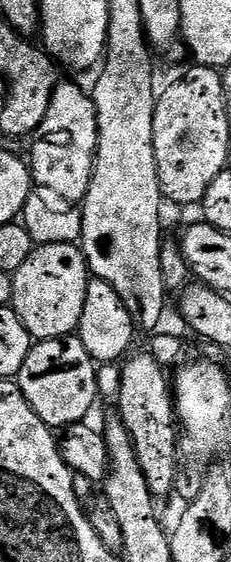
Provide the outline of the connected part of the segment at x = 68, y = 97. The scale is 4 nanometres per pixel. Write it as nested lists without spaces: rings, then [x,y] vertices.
[[[62,80],[51,95],[51,103],[47,107],[47,115],[43,115],[43,123],[39,123],[36,133],[31,138],[33,146],[29,149],[27,164],[33,175],[33,184],[38,190],[57,197],[62,197],[65,203],[84,202],[93,178],[93,161],[97,157],[97,140],[99,139],[99,123],[92,96],[85,93],[77,85]]]

